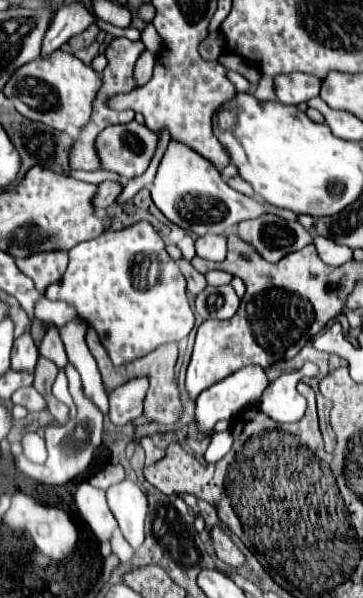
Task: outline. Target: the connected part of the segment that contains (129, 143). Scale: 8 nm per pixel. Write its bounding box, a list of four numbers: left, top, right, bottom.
[96,121,158,179]

